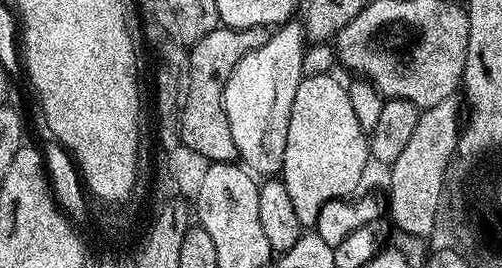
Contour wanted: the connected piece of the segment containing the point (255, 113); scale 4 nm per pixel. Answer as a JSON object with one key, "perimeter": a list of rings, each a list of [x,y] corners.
{"perimeter":[[[286,23],[275,28],[264,47],[256,47],[256,51],[248,51],[240,63],[228,75],[228,83],[224,87],[224,115],[228,115],[228,127],[232,127],[232,140],[236,142],[236,151],[241,164],[251,174],[278,175],[284,163],[284,147],[288,143],[288,119],[292,115],[292,99],[296,99],[296,87],[302,82],[302,51],[304,48],[304,30],[301,24]]]}

